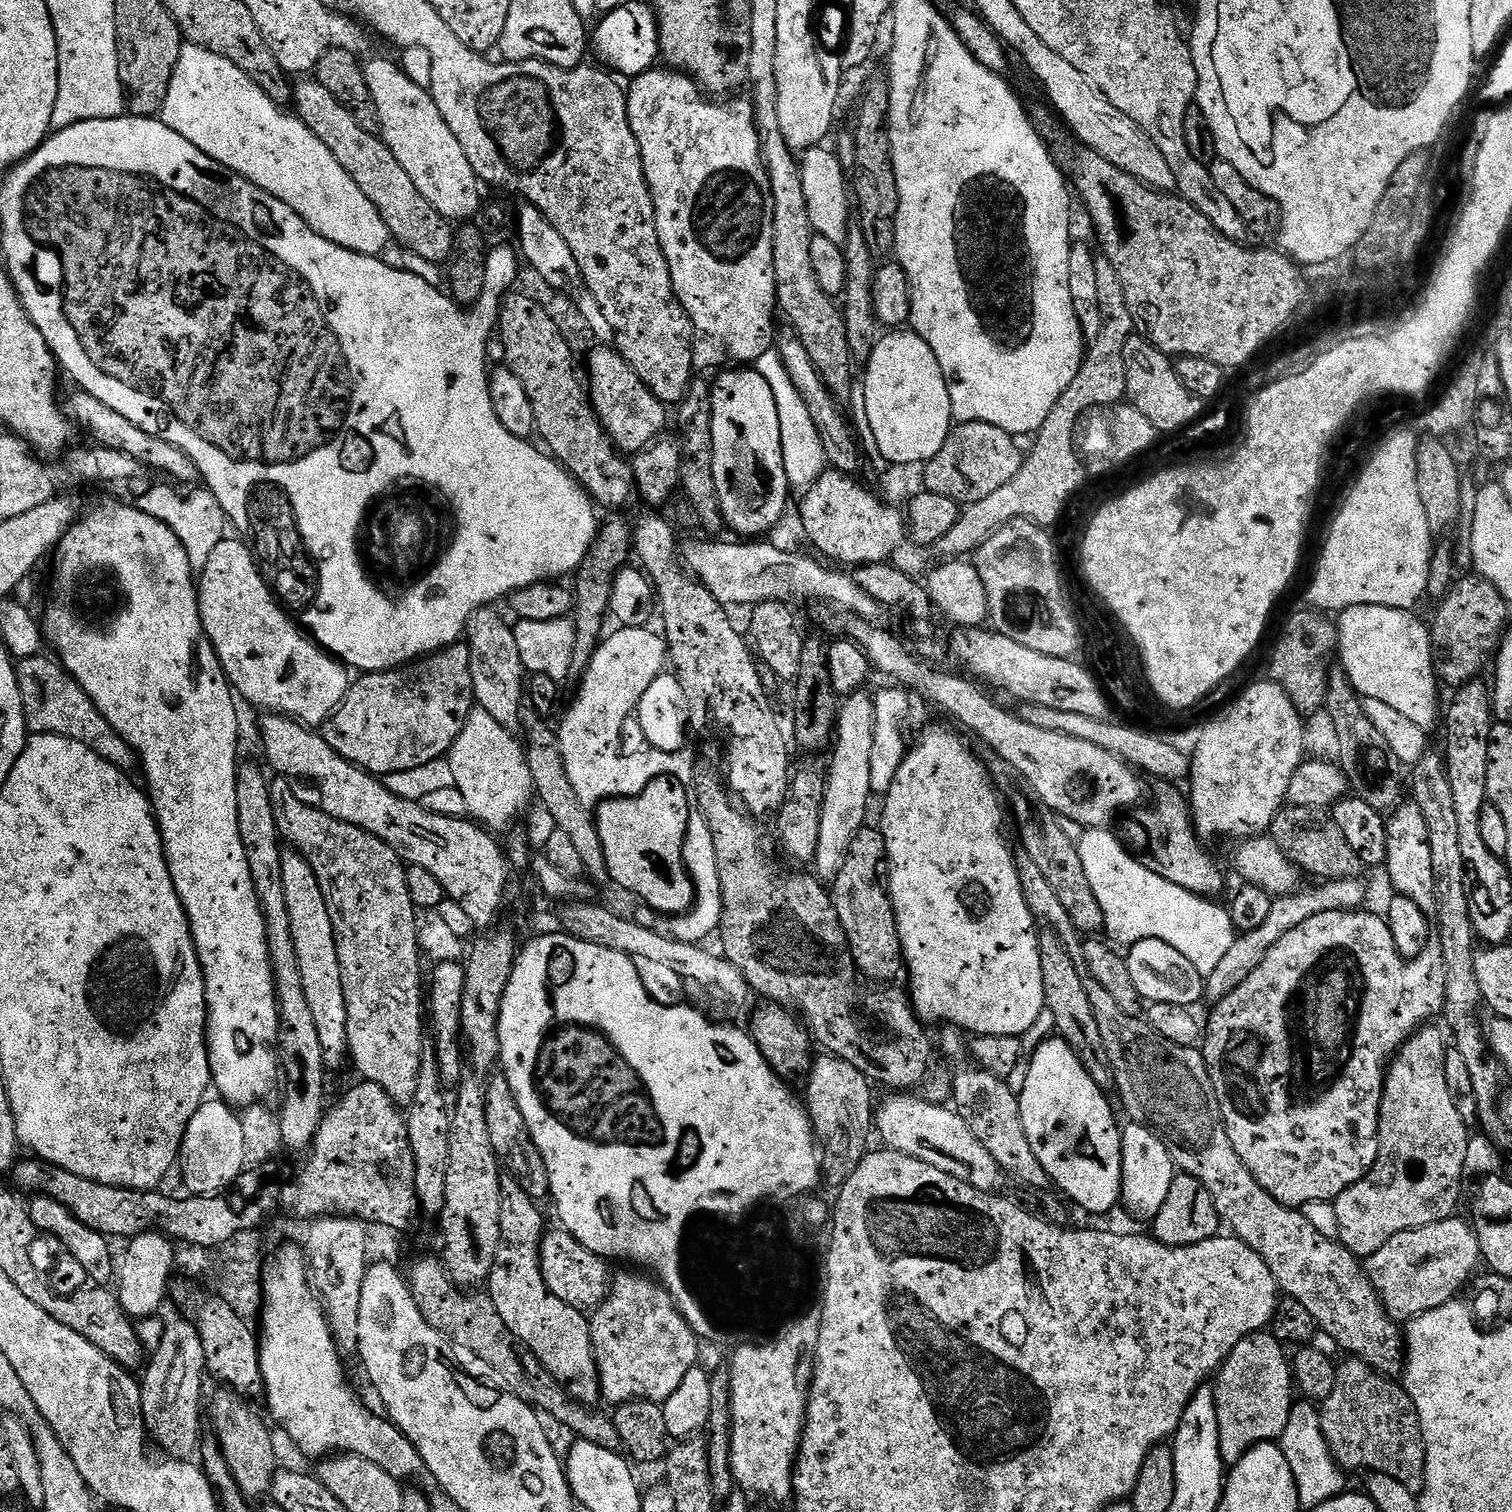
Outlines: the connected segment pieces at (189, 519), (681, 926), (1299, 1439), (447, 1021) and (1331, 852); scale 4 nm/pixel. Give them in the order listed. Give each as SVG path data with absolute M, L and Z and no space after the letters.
M163 483L146 489L140 496L138 507L142 514L158 518L158 522L164 522L166 526L170 526L170 530L174 530L174 534L178 534L178 542L186 546L186 558L190 558L193 573L199 574L204 571L206 562L210 562L210 554L214 554L218 542L226 539L224 507L220 505L218 498L214 498L214 494L207 490L192 492L189 496L179 496L171 483Z
M693 810L693 812L690 814L688 833L686 834L686 838L684 839L684 864L688 867L688 873L690 874L690 878L692 879L693 886L696 887L696 898L692 907L689 908L683 916L671 917L670 923L672 923L672 929L670 929L670 935L672 939L681 940L682 942L686 942L687 944L700 944L701 942L704 942L704 939L706 939L707 936L711 934L711 932L713 935L713 933L715 933L717 929L719 929L720 919L724 917L724 903L722 902L722 882L718 882L718 857L716 857L714 854L714 838L710 834L710 826L706 826L706 818L698 810Z
M1293 1403L1290 1422L1286 1422L1286 1430L1281 1434L1278 1443L1286 1454L1286 1462L1290 1462L1290 1470L1298 1486L1298 1502L1301 1509L1310 1510L1345 1491L1345 1469L1341 1468L1332 1457L1332 1451L1322 1434L1322 1422L1315 1403Z
M460 960L442 961L431 965L432 977L426 980L426 1008L430 1013L430 1047L436 1052L440 1085L456 1090L464 1077L466 1048L462 1043L462 986L466 986L464 965Z
M1285 806L1274 818L1270 829L1272 840L1286 854L1292 865L1299 868L1301 873L1317 876L1317 881L1351 880L1359 877L1362 865L1358 854L1350 850L1342 830L1332 820L1327 811L1314 808L1293 808Z

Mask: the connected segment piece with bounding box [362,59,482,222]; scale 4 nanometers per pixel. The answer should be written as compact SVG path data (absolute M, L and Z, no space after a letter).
M364 60L362 64L366 86L376 107L378 135L384 145L398 158L402 170L418 186L418 194L438 210L449 222L468 222L480 208L482 181L477 176L466 150L462 150L454 130L446 126L442 110L434 102L431 91L414 86L410 78L392 60Z

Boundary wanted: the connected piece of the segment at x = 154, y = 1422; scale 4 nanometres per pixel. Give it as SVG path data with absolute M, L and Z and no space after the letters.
M180 1318L177 1324L172 1324L160 1336L160 1345L156 1353L151 1353L146 1367L143 1369L144 1380L139 1381L140 1397L142 1398L142 1414L144 1427L151 1443L161 1448L168 1458L188 1458L197 1451L202 1439L200 1432L200 1395L204 1392L206 1381L206 1365L202 1354L202 1342L198 1338L198 1330L187 1319Z

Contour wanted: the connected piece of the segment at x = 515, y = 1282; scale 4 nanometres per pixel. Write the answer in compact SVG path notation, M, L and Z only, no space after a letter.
M507 1174L501 1175L502 1218L500 1219L500 1245L498 1254L494 1254L494 1266L486 1281L486 1294L498 1306L502 1322L513 1334L527 1346L538 1358L541 1366L563 1386L564 1391L580 1404L596 1406L601 1403L600 1375L596 1369L596 1359L592 1349L592 1326L589 1317L579 1312L574 1306L566 1306L562 1298L554 1298L542 1278L540 1269L540 1247L546 1235L544 1216L540 1213L541 1205L518 1182Z

